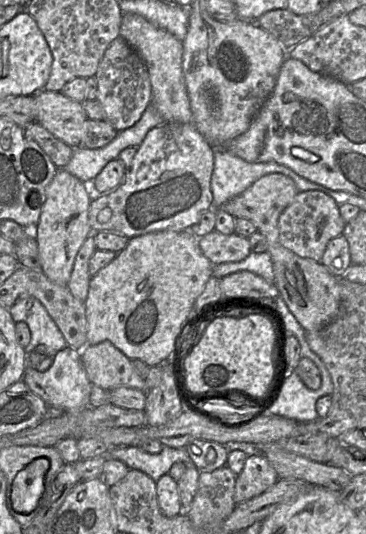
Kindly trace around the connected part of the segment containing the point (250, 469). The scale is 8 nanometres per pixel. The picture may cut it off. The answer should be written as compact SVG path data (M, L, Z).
M249 453L243 470L236 477L235 504L240 504L262 494L278 479L275 469L263 455Z

